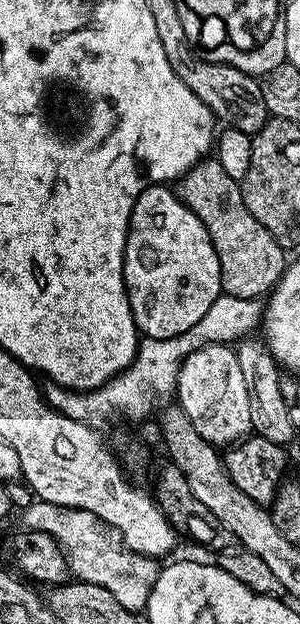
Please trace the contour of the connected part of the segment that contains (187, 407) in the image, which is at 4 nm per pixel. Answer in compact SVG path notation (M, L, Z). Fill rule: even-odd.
M210 344L196 350L181 365L178 373L176 404L185 410L191 427L215 447L232 447L253 433L251 399L247 399L247 383L239 371L236 348L228 344Z

